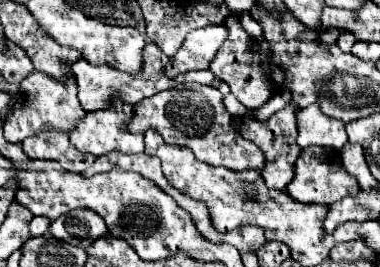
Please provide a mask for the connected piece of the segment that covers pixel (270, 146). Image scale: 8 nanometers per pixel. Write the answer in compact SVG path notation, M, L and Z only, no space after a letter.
M291 101L291 105L283 107L281 111L277 111L273 117L269 117L263 123L261 121L243 121L243 119L237 121L237 129L243 133L243 137L253 141L265 153L267 165L263 167L263 179L269 189L285 189L291 183L291 179L295 177L295 161L301 153L301 147L297 145L297 119L295 119L297 111L299 111L299 107Z

